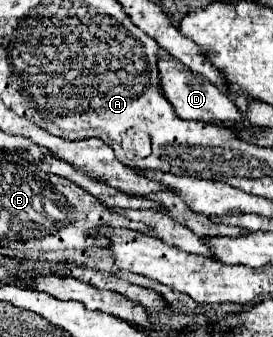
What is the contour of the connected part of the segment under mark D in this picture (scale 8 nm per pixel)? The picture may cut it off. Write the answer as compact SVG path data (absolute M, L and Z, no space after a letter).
M174 58L158 60L158 74L160 74L160 82L162 82L162 92L180 118L202 120L202 122L236 122L236 124L244 120L244 116L238 112L238 108L226 94L222 94L208 78L202 78L200 74L186 70L186 66L182 66L182 62L178 62Z

